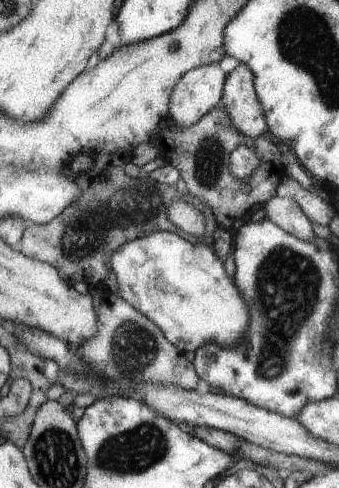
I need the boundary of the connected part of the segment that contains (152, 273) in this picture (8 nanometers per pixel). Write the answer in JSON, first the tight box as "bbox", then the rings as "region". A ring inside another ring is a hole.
{"bbox":[113,231,251,353],"region":[[[155,231],[151,234],[146,234],[131,241],[124,242],[119,249],[113,253],[113,272],[115,272],[119,283],[119,297],[125,299],[131,306],[141,311],[141,314],[148,315],[157,326],[167,335],[169,342],[177,345],[182,351],[186,353],[190,350],[196,352],[204,342],[215,341],[219,346],[232,347],[248,336],[248,330],[251,328],[251,307],[248,306],[247,299],[244,298],[243,292],[235,283],[235,278],[229,278],[225,272],[224,262],[222,262],[216,255],[215,250],[209,244],[203,243],[193,244],[189,238],[171,231]]]}

